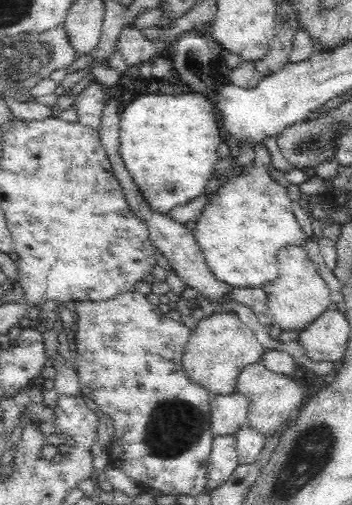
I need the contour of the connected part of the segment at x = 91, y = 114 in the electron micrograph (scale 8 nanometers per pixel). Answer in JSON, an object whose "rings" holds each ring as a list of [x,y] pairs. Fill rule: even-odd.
{"rings":[[[96,83],[82,89],[74,97],[74,110],[76,110],[77,121],[85,126],[97,129],[101,111],[104,110],[104,92]]]}

